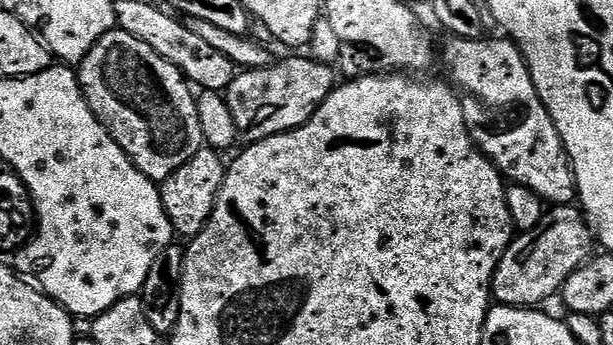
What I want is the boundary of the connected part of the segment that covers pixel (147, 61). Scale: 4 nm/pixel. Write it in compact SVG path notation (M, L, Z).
M120 30L103 34L81 59L76 73L97 121L149 180L171 178L183 162L191 162L197 151L206 147L194 89L184 74L167 58L159 58L147 42Z

